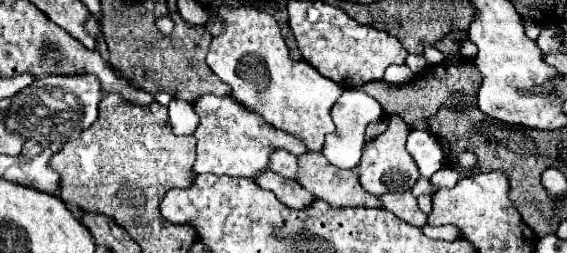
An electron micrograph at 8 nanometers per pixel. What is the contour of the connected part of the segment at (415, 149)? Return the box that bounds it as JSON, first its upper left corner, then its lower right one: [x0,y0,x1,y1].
[407,131,443,177]

